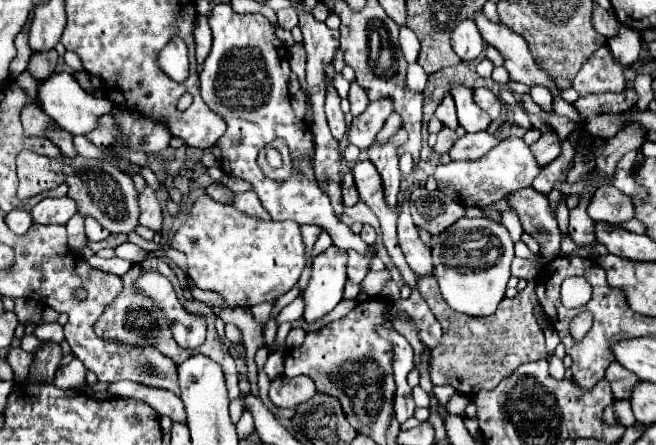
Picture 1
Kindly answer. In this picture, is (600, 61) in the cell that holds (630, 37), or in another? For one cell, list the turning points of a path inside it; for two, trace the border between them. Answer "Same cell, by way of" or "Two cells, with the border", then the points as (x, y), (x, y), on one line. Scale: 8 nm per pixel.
Two cells, with the border (607, 44), (610, 48), (611, 54), (613, 55), (613, 58), (624, 68)

